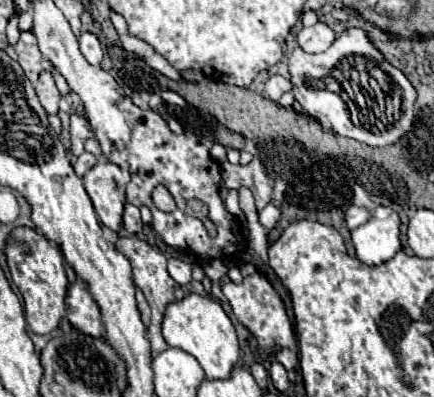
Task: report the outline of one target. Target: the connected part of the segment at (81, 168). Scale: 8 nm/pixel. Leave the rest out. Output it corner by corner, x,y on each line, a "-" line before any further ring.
82,153
82,155
76,159
76,163
74,163
74,171
76,171
78,177
82,177
82,175
84,175
88,169
92,169
96,163
98,163
98,159
96,159
92,153

